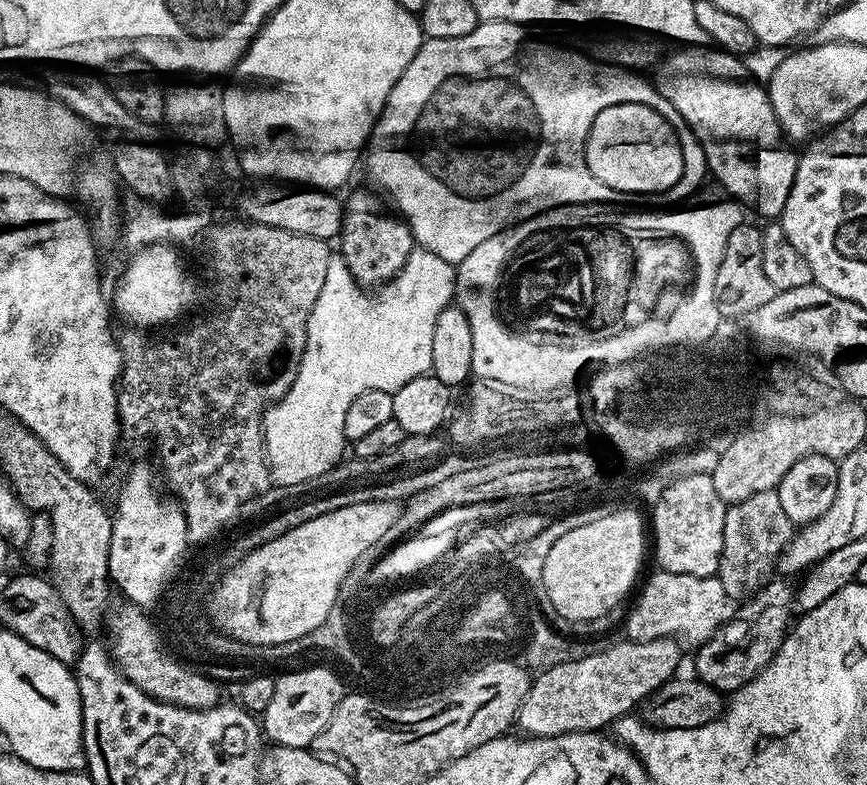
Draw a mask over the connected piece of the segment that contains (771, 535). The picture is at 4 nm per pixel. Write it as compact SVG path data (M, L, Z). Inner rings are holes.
M774 490L750 494L750 498L742 502L727 505L718 575L722 586L726 586L728 597L747 597L755 593L769 579L768 571L777 567L778 557L793 535L794 525L786 518L786 510L782 510L782 502Z

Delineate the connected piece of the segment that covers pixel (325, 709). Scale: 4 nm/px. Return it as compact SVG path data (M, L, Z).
M300 668L285 676L277 675L274 698L262 714L263 735L276 746L308 748L315 745L345 694L346 687L339 674L328 668Z

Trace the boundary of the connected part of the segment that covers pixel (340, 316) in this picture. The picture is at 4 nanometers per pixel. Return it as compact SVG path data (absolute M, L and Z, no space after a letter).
M416 246L413 247L406 266L402 266L399 274L375 292L360 286L359 282L350 274L343 256L333 255L330 266L326 266L326 282L322 282L322 291L318 293L318 302L314 302L314 310L308 315L306 350L302 354L298 374L294 378L288 393L280 400L275 401L264 412L264 451L268 454L268 467L272 473L273 481L277 485L288 487L294 486L295 483L313 483L320 475L340 463L345 455L343 452L344 447L346 447L344 438L346 410L350 410L350 402L354 402L354 398L358 398L358 394L366 394L366 390L382 390L383 392L394 393L402 386L406 386L406 382L425 375L433 367L434 353L438 348L436 332L438 333L440 315L449 311L456 294L456 269L457 265L446 262L446 258L438 258L438 254L430 254L430 250Z

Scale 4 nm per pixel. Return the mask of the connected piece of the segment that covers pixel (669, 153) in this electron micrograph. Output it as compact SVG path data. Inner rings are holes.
M616 100L616 104L607 104L598 118L588 124L578 154L580 160L584 160L584 169L612 192L668 192L675 184L684 182L684 172L688 172L684 144L680 144L680 128L672 128L668 112L660 112L660 108L652 108L652 104L636 104L636 100Z

